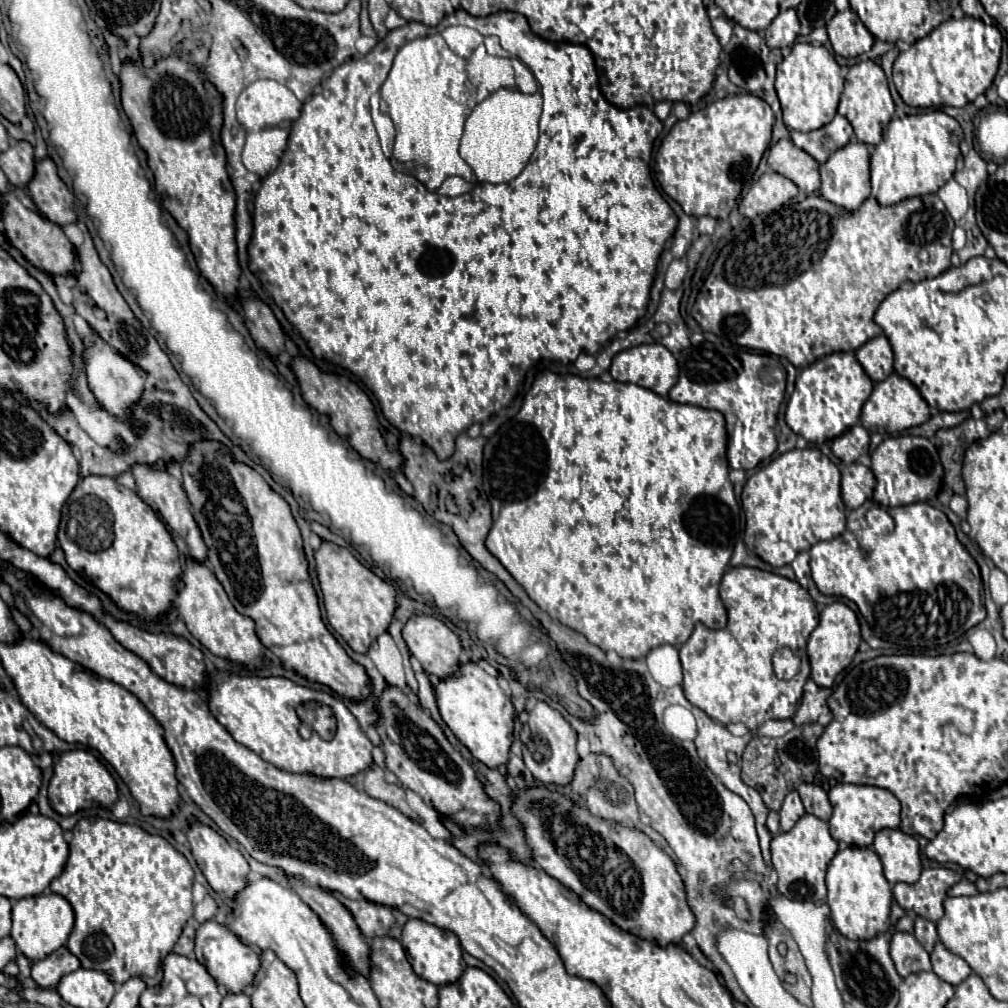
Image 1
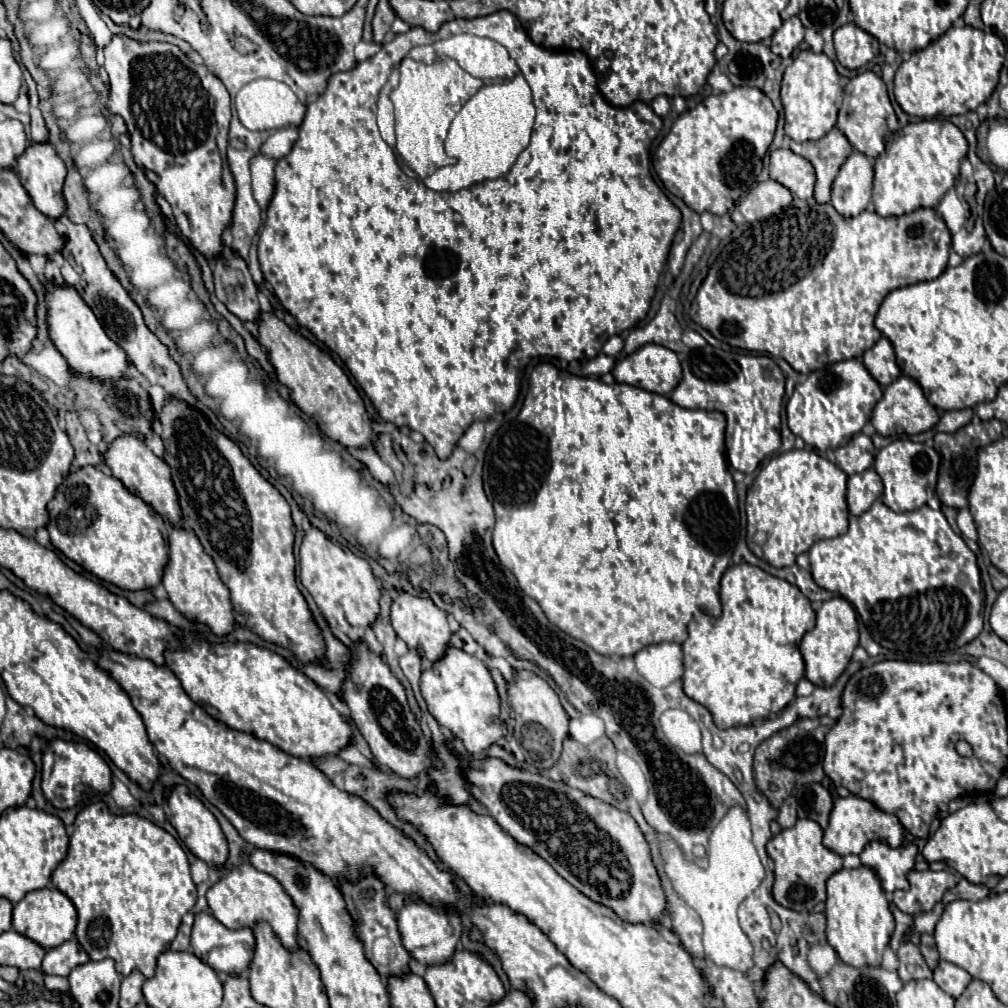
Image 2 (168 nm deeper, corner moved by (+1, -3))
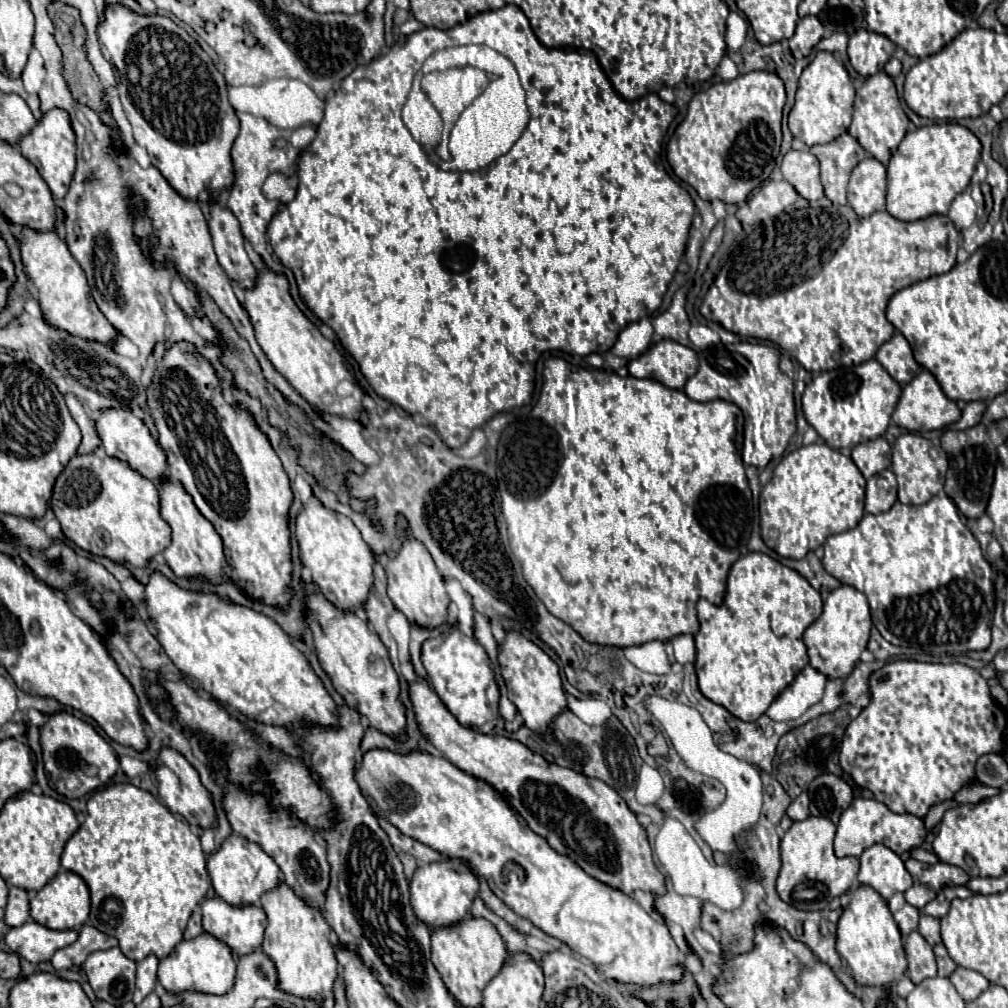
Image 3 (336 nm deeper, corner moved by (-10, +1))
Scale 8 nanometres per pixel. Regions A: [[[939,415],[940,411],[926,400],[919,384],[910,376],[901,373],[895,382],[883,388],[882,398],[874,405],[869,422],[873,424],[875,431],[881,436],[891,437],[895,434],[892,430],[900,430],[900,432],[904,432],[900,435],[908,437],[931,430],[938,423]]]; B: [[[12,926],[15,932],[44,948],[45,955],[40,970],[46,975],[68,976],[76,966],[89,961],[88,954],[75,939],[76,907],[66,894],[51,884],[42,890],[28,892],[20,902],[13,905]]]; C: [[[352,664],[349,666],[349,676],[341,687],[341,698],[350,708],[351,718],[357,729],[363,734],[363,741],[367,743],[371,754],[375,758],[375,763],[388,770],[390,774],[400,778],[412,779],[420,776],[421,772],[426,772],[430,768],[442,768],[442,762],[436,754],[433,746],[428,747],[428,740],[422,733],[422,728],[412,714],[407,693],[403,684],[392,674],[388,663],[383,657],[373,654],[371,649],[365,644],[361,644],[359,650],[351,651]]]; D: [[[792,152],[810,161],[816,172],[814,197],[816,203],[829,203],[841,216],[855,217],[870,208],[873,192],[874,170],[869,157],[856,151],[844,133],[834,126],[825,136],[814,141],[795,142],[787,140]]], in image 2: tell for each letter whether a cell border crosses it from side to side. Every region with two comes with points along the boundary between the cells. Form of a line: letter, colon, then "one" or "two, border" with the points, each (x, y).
A: one
B: two, border (74, 939), (67, 939), (56, 947), (45, 951)
C: one
D: two, border (853, 149), (839, 166), (837, 174), (831, 181), (829, 202)

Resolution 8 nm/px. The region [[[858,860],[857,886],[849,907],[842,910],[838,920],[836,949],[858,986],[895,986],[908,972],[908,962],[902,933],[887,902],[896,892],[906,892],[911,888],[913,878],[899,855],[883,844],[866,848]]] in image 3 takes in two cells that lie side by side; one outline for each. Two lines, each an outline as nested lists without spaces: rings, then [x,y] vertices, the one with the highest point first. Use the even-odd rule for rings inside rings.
[[[883,844],[866,848],[858,860],[857,885],[873,888],[887,902],[896,892],[906,892],[913,884],[903,860]]]
[[[863,885],[855,886],[849,907],[842,910],[838,922],[836,949],[843,963],[848,966],[849,975],[855,979],[855,984],[860,987],[864,985],[895,986],[905,976],[908,972],[908,962],[902,933],[899,931],[897,921],[893,919],[887,901],[883,900],[873,888]]]

